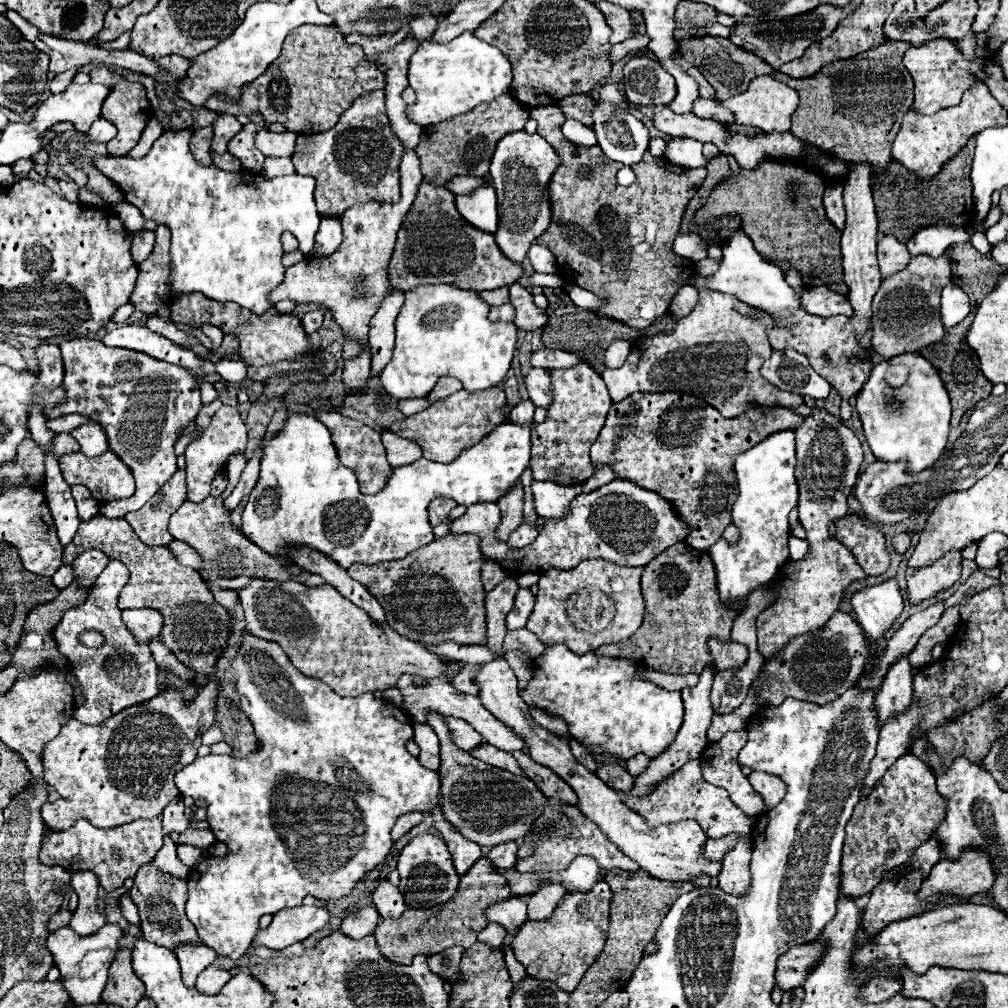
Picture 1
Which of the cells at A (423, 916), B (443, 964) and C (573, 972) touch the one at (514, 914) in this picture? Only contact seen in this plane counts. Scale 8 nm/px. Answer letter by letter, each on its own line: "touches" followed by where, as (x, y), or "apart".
A: touches (492, 905)
B: apart
C: touches (520, 927)

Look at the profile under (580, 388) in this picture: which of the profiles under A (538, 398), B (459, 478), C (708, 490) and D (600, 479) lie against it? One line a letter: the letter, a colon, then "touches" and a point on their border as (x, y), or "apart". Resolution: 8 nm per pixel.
A: touches (550, 390)
B: touches (530, 445)
C: touches (597, 438)
D: touches (589, 477)

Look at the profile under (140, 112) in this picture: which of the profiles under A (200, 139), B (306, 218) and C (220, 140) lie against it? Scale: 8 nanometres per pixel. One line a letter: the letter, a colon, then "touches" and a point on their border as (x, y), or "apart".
A: apart
B: touches (116, 154)
C: apart

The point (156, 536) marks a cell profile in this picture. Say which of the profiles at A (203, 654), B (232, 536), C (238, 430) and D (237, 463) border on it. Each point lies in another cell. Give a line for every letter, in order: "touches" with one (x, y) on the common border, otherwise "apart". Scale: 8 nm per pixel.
A: touches (140, 537)
B: touches (168, 521)
C: touches (185, 483)
D: apart

